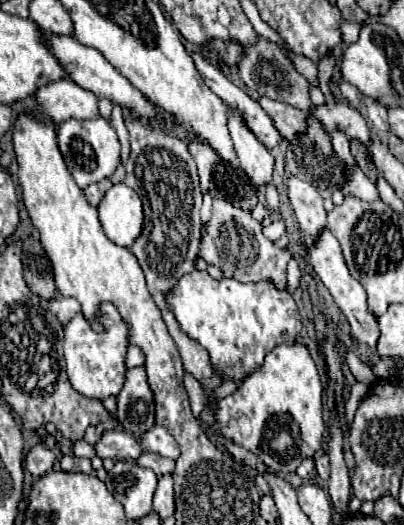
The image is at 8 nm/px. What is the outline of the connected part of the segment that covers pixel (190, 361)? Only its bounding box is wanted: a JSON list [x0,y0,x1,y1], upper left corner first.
[124,117,224,407]

